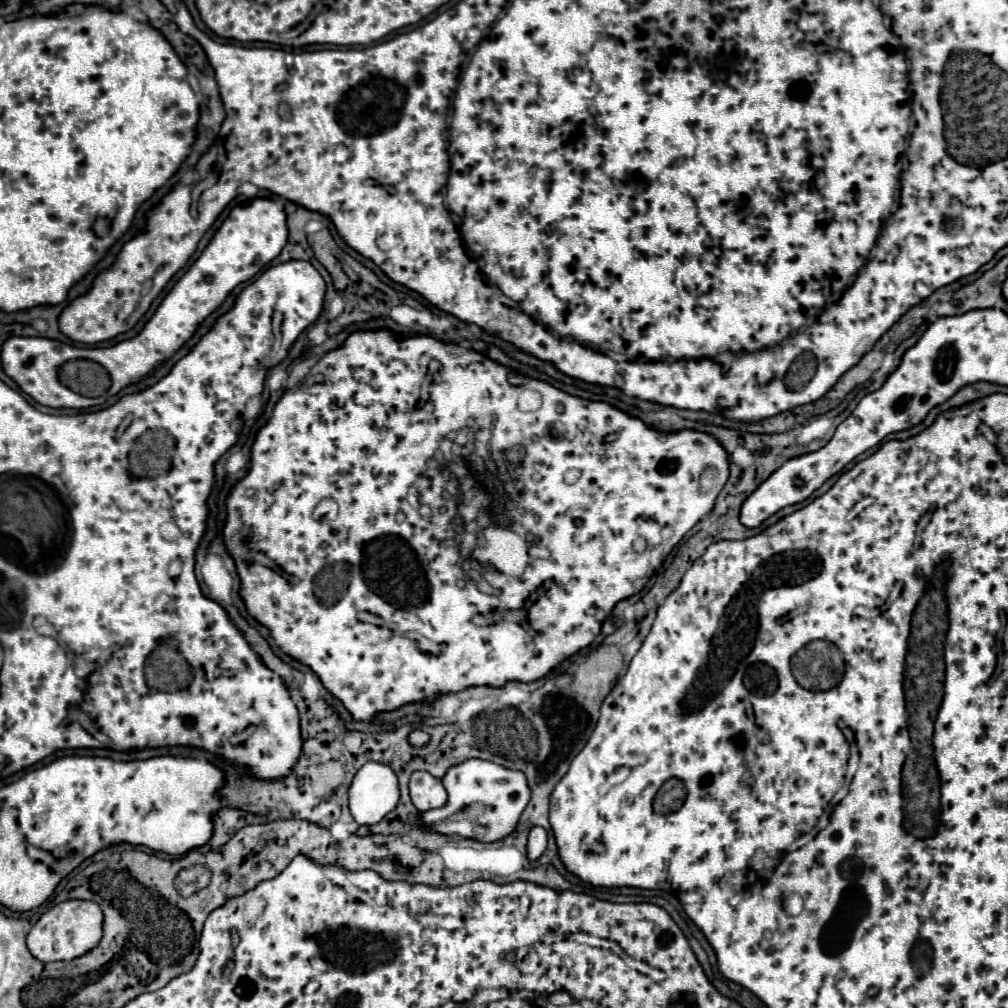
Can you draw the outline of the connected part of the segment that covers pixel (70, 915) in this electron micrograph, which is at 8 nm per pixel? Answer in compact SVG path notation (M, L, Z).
M67 900L53 906L37 920L37 924L31 928L27 936L27 946L31 954L41 962L71 960L83 956L87 950L93 950L97 946L101 938L101 924L103 924L103 914L95 902Z

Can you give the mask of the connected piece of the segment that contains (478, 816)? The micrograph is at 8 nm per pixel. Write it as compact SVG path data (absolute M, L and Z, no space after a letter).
M471 758L451 766L443 776L449 802L443 808L419 814L419 824L439 834L459 834L481 842L497 842L509 836L517 826L517 788L527 788L525 774L499 764Z

